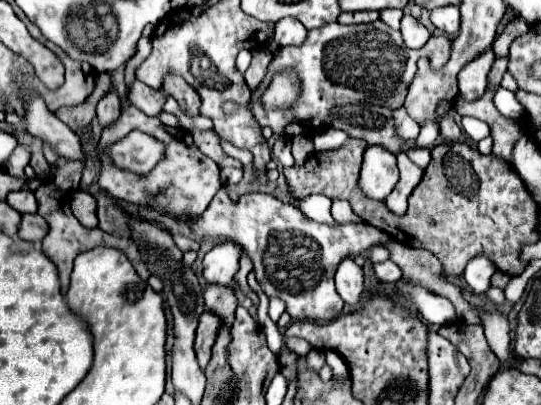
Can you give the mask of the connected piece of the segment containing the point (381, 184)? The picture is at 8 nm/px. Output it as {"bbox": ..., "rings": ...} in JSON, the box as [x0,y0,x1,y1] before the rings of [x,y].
{"bbox":[357,145,399,201],"rings":[[[377,145],[367,147],[357,183],[363,195],[383,201],[393,191],[397,179],[399,179],[399,169],[395,163],[395,155]]]}

